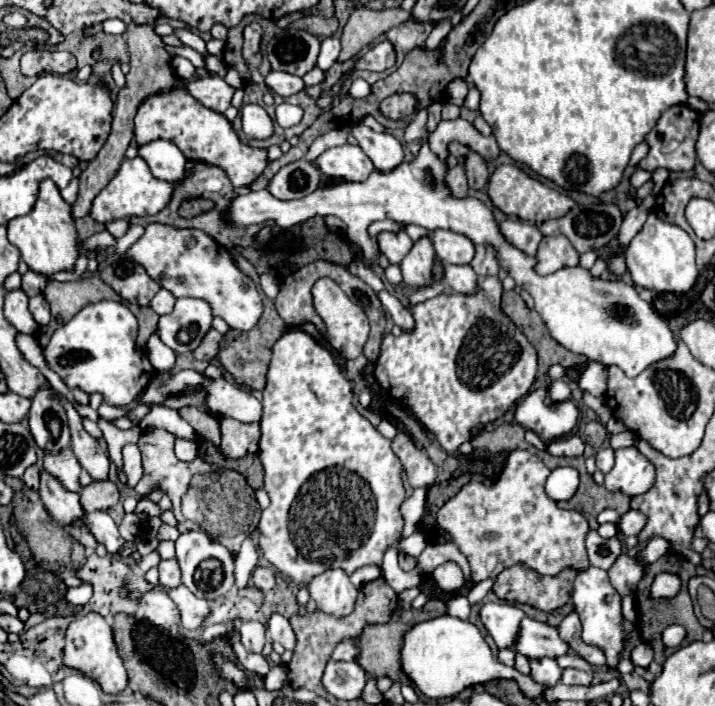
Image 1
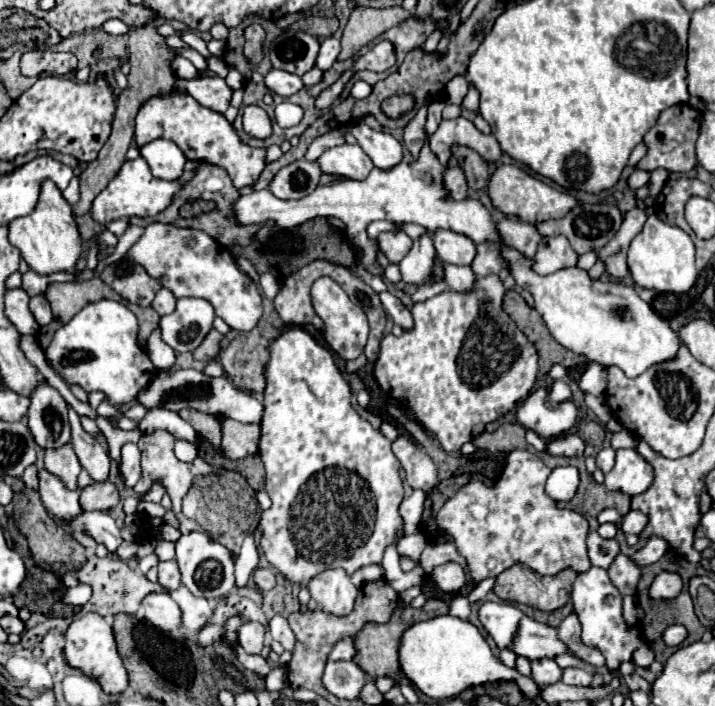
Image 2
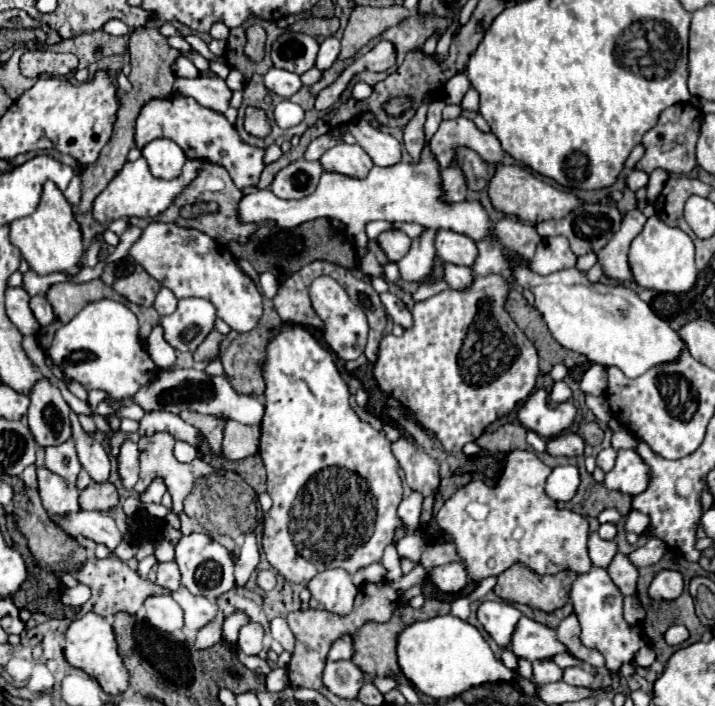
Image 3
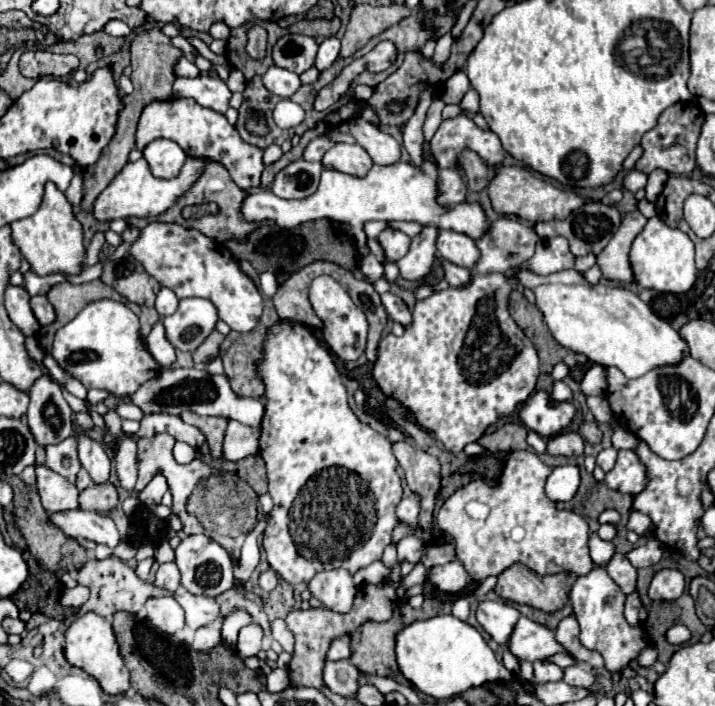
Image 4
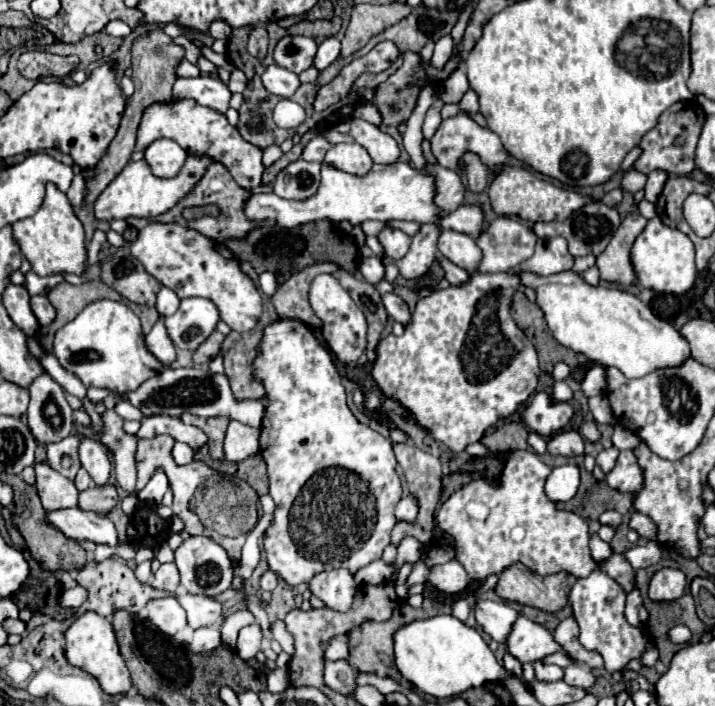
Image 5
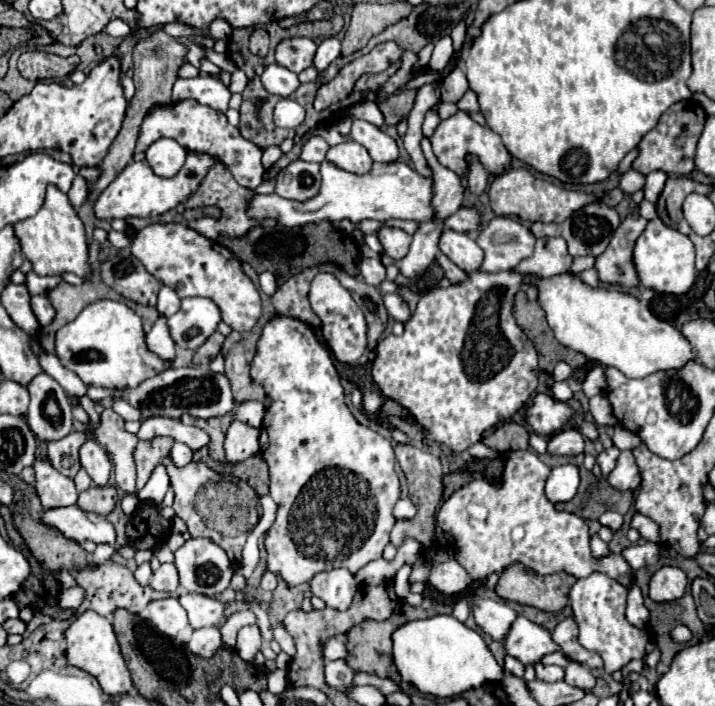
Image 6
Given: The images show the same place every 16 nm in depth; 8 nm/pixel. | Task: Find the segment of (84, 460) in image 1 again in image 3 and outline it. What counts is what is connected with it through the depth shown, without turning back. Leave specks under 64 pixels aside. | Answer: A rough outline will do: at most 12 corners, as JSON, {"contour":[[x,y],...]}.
{"contour":[[70,412],[72,440],[82,468],[94,482],[106,482],[106,446],[82,430]]}

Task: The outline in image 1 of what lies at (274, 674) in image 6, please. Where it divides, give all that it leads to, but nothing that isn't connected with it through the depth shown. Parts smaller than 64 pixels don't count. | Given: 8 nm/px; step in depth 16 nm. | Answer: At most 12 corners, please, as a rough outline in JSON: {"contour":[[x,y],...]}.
{"contour":[[272,666],[264,676],[268,690],[280,690],[286,684],[286,668]]}

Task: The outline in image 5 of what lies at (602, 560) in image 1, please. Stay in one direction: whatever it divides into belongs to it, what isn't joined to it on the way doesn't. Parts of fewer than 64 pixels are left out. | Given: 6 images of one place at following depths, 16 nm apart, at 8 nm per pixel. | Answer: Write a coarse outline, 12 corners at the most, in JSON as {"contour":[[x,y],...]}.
{"contour":[[590,536],[590,554],[596,564],[608,560],[612,552],[610,542]]}

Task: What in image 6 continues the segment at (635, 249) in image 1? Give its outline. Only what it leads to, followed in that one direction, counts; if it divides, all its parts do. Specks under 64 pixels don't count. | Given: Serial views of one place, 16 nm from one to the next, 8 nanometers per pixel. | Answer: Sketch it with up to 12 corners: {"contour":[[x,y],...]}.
{"contour":[[650,220],[632,262],[640,286],[686,294],[692,240]]}

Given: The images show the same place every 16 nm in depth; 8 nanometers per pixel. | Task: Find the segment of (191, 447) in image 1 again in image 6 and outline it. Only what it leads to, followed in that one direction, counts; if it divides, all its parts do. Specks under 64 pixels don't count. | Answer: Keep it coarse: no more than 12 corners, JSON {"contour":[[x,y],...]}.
{"contour":[[186,444],[172,446],[172,460],[176,466],[190,464],[192,452]]}

